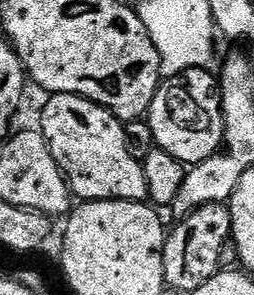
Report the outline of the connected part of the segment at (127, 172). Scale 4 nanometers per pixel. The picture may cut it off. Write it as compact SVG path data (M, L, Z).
M53 94L46 100L48 102L43 106L41 129L53 152L53 160L57 160L61 172L67 178L67 183L71 185L72 195L76 199L88 202L104 202L105 200L147 202L149 197L143 164L133 156L129 156L126 125L115 115L110 114L105 107L76 94Z

